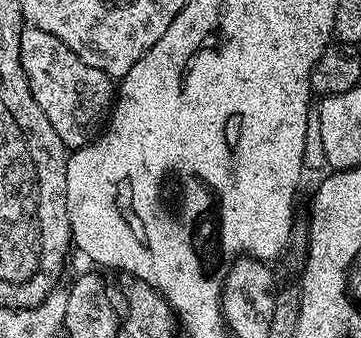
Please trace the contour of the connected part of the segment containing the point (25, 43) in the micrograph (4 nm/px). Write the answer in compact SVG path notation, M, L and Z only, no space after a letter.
M27 25L20 28L20 60L38 109L46 113L65 148L85 147L103 132L114 106L114 80L109 75L86 65L58 37Z

